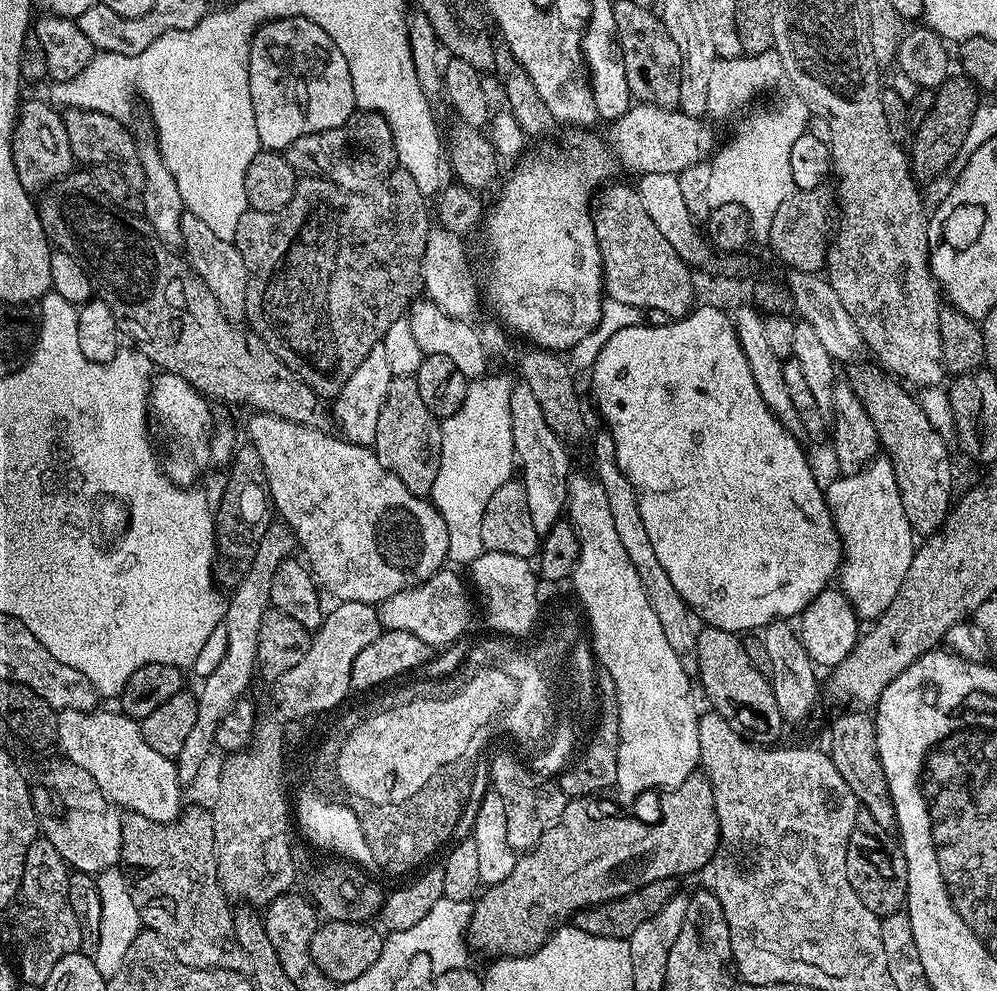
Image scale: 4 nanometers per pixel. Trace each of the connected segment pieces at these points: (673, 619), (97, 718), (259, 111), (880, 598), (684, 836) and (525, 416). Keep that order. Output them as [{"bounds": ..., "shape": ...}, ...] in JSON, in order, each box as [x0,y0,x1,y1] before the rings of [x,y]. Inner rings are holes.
[{"bounds":[592,430,698,678],"shape":[[[600,430],[596,436],[596,441],[592,444],[592,464],[594,475],[600,481],[602,490],[606,494],[606,502],[610,505],[610,515],[614,521],[614,530],[618,534],[618,539],[622,541],[622,546],[626,554],[630,557],[630,562],[634,562],[634,570],[638,570],[638,578],[642,578],[642,586],[646,590],[646,598],[650,598],[650,606],[654,614],[658,614],[658,623],[662,625],[662,630],[666,634],[666,639],[670,641],[670,647],[674,654],[682,662],[682,670],[686,670],[689,678],[695,677],[698,673],[698,662],[696,661],[696,643],[698,642],[697,617],[691,608],[674,590],[674,582],[670,582],[670,577],[666,575],[666,570],[662,570],[662,562],[658,562],[658,554],[654,551],[654,545],[650,542],[650,534],[646,534],[646,522],[642,522],[642,510],[638,510],[638,498],[622,470],[618,466],[618,458],[614,450],[614,438],[606,430]]]},{"bounds":[58,710,182,824],"shape":[[[63,710],[58,715],[58,748],[74,766],[82,766],[94,782],[98,782],[98,790],[117,809],[124,812],[137,812],[154,822],[169,824],[182,811],[180,791],[182,785],[176,765],[169,757],[158,754],[142,738],[137,721],[119,711],[79,712]]]},{"bounds":[248,16,357,150],"shape":[[[301,16],[267,20],[265,24],[261,24],[258,31],[252,35],[250,58],[248,59],[248,77],[250,78],[250,102],[254,102],[254,122],[258,125],[258,138],[261,145],[268,150],[288,148],[290,142],[294,138],[302,138],[302,134],[314,134],[318,130],[334,130],[334,126],[342,126],[357,111],[354,82],[350,78],[350,66],[346,66],[346,58],[342,58],[342,50],[338,50],[338,46],[334,46],[330,34],[326,34],[326,30],[322,30],[322,26],[314,26],[314,22]]]},{"bounds":[824,454,914,618],"shape":[[[880,454],[857,472],[844,474],[824,488],[824,500],[832,511],[832,521],[842,545],[838,587],[852,604],[857,617],[875,618],[894,602],[914,551],[914,533],[902,510],[902,498],[887,455]]]},{"bounds":[468,774,720,958],"shape":[[[694,774],[676,788],[667,789],[661,796],[664,797],[660,800],[660,817],[653,824],[620,812],[621,805],[604,800],[608,798],[581,796],[569,799],[566,810],[562,810],[562,818],[558,818],[558,822],[542,834],[531,852],[525,852],[517,859],[511,873],[502,882],[487,885],[479,893],[468,923],[469,945],[475,951],[477,948],[485,952],[488,958],[528,956],[537,952],[546,941],[551,940],[557,928],[567,925],[584,908],[617,900],[655,880],[681,878],[687,872],[703,870],[720,847],[718,814],[708,777]]]},{"bounds":[510,382,570,534],"shape":[[[516,382],[512,385],[510,394],[510,426],[512,427],[512,437],[514,438],[515,459],[518,461],[518,468],[524,471],[522,483],[526,490],[526,502],[530,502],[530,519],[534,521],[534,530],[541,534],[549,532],[565,515],[568,502],[568,478],[570,467],[568,468],[568,452],[565,441],[556,437],[554,430],[546,426],[546,417],[542,414],[542,406],[538,406],[538,398],[534,398],[534,393],[530,391],[530,386],[523,382]]]}]

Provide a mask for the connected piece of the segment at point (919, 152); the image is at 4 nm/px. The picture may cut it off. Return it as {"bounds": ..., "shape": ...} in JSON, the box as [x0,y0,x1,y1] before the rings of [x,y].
{"bounds":[911,82,978,182],"shape":[[[945,82],[940,85],[930,114],[915,129],[914,135],[911,137],[912,174],[917,181],[925,182],[924,180],[932,180],[935,176],[942,175],[945,169],[948,170],[951,167],[954,158],[964,151],[966,130],[970,130],[970,122],[976,113],[978,97],[967,83],[964,83],[965,85],[951,84]]]}

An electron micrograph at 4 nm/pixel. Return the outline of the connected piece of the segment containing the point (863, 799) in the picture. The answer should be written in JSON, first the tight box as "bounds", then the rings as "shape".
{"bounds":[826,710,896,830],"shape":[[[852,710],[845,716],[836,716],[832,725],[828,728],[828,745],[826,751],[828,757],[834,762],[838,774],[846,781],[846,786],[854,790],[857,801],[866,811],[872,815],[872,820],[880,830],[892,830],[896,826],[896,815],[892,800],[888,796],[886,778],[882,770],[882,764],[878,758],[878,742],[876,741],[876,726],[871,715],[867,711]]]}

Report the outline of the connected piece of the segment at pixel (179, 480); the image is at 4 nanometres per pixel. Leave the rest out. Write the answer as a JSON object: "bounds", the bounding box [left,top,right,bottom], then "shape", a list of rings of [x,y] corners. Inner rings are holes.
{"bounds":[150,371,214,486],"shape":[[[161,371],[159,375],[150,384],[150,412],[153,417],[156,415],[157,422],[166,431],[172,432],[172,457],[168,460],[168,468],[166,464],[166,475],[173,484],[180,486],[188,482],[184,480],[190,479],[196,467],[206,460],[214,423],[206,404],[208,402],[201,393],[172,372]]]}

